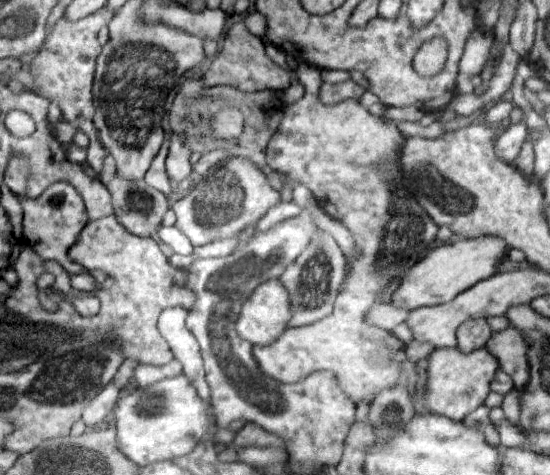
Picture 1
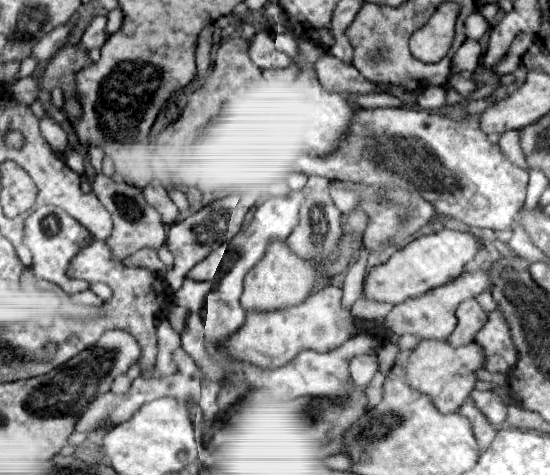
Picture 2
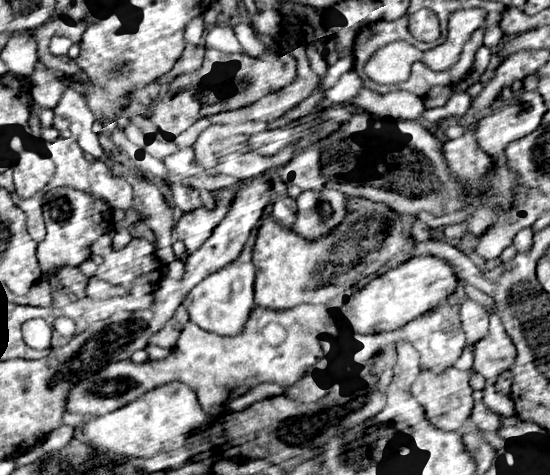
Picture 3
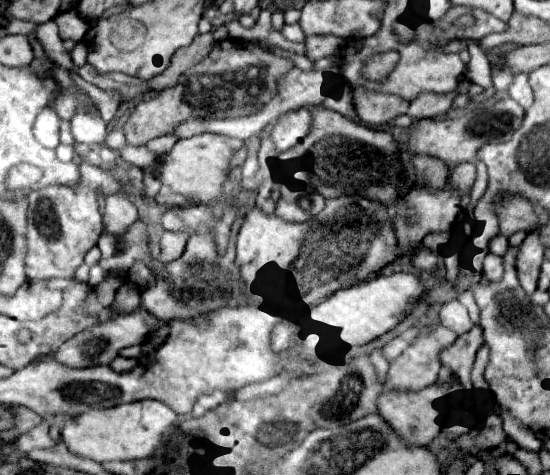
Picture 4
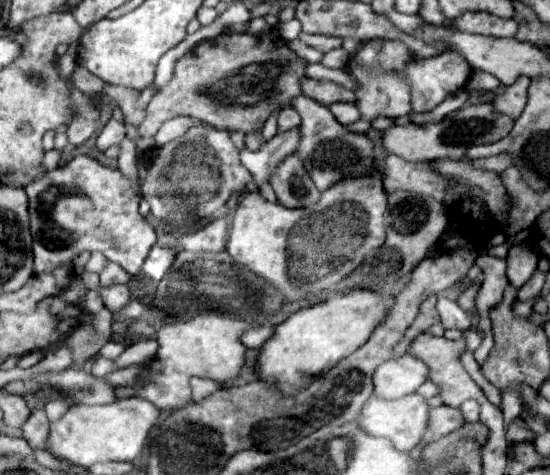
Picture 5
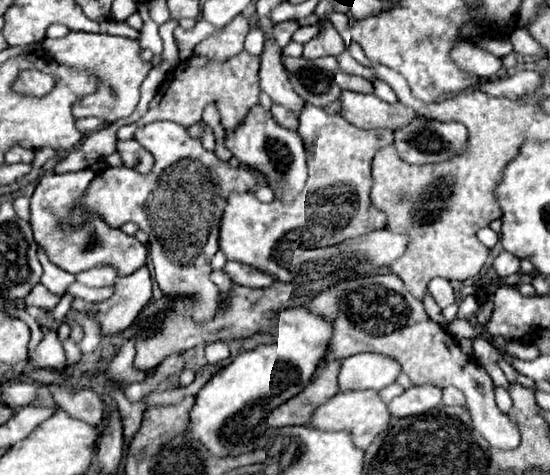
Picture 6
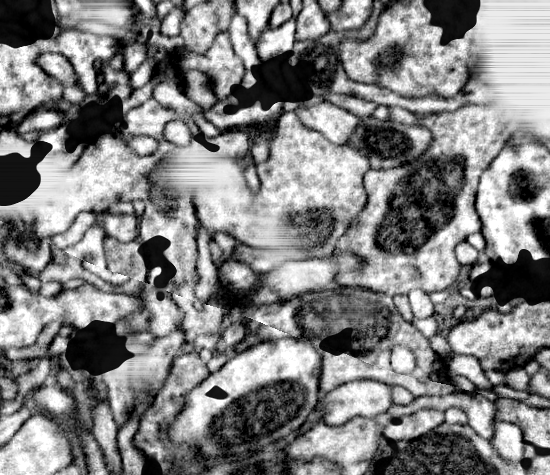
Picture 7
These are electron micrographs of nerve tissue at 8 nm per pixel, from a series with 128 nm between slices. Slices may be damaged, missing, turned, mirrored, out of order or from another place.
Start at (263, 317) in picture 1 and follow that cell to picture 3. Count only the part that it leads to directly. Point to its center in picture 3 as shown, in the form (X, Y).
(291, 272)

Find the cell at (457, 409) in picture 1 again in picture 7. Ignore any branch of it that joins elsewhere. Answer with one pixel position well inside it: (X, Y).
(354, 445)

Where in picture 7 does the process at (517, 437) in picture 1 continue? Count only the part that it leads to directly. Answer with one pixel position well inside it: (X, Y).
(412, 427)

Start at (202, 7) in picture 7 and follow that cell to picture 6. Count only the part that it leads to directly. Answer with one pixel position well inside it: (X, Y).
(231, 42)

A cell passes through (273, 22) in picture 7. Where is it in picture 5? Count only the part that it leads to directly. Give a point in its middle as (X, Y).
(325, 17)

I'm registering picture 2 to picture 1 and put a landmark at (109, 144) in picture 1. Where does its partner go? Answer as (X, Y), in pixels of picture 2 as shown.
(107, 162)

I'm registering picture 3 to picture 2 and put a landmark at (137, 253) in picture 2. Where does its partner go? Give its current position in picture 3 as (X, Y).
(151, 230)

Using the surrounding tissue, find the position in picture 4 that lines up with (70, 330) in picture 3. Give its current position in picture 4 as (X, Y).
(58, 335)

